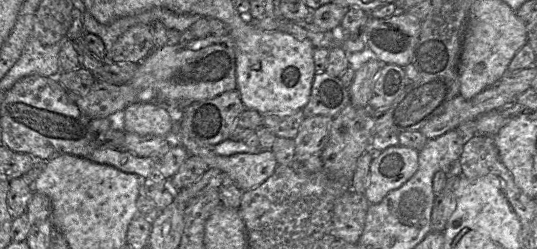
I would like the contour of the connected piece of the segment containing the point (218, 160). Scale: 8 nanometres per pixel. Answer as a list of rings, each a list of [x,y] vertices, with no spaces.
[[[175,124],[166,137],[170,143],[183,146],[190,155],[202,158],[210,168],[228,174],[243,192],[254,189],[266,181],[275,171],[277,160],[272,150],[258,153],[237,153],[230,156],[217,155],[213,146],[204,146],[186,136],[179,124]]]

